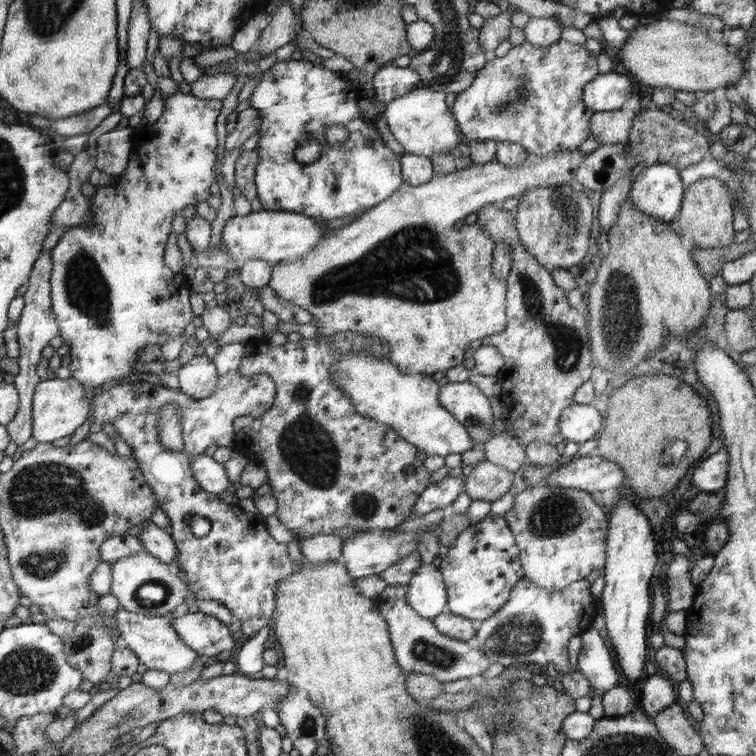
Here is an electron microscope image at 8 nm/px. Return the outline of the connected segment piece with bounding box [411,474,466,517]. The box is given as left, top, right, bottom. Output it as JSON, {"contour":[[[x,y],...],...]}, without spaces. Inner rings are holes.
{"contour":[[[446,477],[440,482],[430,484],[427,490],[419,496],[418,502],[411,512],[411,517],[428,514],[438,508],[450,510],[452,503],[464,491],[466,477]]]}

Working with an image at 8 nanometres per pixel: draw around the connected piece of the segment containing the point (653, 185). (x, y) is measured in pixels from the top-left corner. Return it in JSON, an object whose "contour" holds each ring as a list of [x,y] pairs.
{"contour":[[[656,164],[636,177],[629,198],[638,211],[671,223],[682,211],[685,192],[682,172],[668,164]]]}

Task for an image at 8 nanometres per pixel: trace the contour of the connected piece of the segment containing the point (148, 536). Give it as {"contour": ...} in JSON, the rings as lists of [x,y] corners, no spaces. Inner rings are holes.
{"contour":[[[150,519],[143,520],[141,526],[143,529],[137,537],[144,545],[144,551],[159,557],[161,561],[164,561],[164,564],[176,566],[177,548],[171,534],[154,524]]]}

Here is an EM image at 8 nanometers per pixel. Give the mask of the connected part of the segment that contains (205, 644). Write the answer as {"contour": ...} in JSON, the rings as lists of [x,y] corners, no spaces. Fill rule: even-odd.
{"contour":[[[200,611],[187,613],[182,618],[172,620],[171,625],[188,648],[213,660],[220,653],[230,651],[235,646],[230,628],[210,614]]]}

